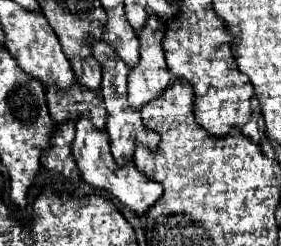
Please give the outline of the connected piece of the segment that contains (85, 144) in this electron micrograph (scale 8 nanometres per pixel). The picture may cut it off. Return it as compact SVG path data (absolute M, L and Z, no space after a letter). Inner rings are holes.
M89 118L77 120L77 134L75 134L71 150L73 150L75 162L79 166L83 180L95 188L107 190L111 196L119 198L125 206L129 206L135 214L145 214L149 206L153 206L153 202L157 202L157 198L163 192L161 184L141 174L133 162L131 166L117 166L109 150L109 134L105 134L105 130L93 130L93 122L89 122Z

